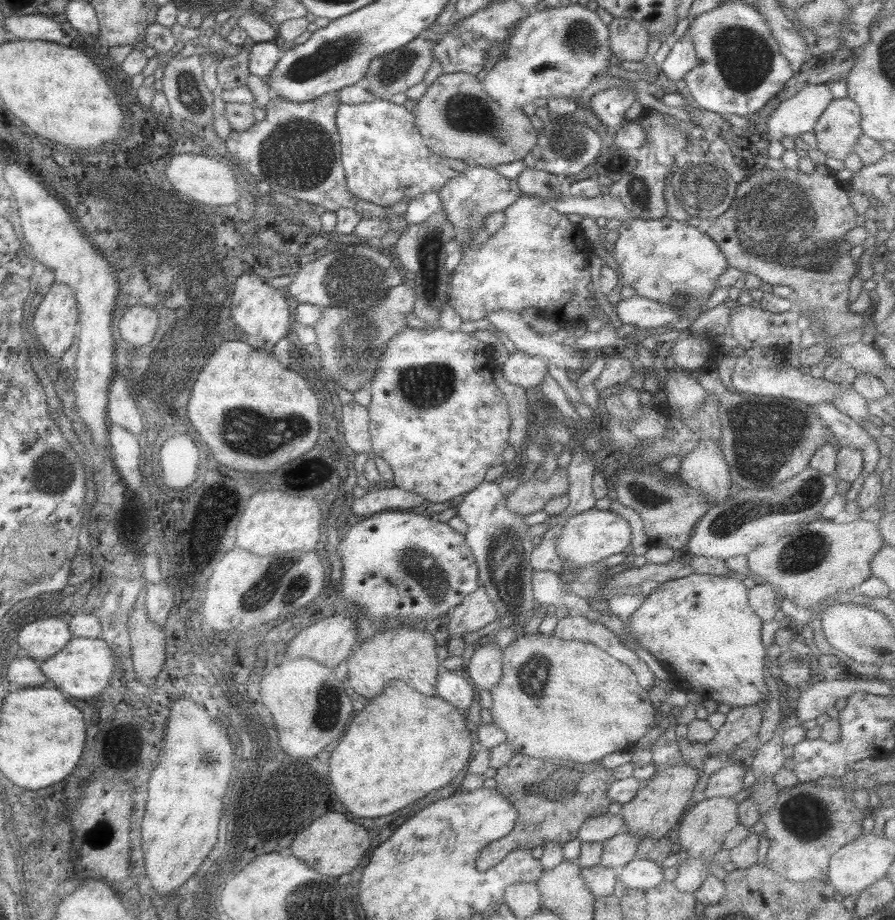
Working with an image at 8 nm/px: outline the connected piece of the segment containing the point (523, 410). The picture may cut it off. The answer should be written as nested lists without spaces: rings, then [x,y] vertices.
[[[498,367],[493,369],[492,379],[495,386],[502,392],[503,399],[507,402],[510,425],[507,443],[513,448],[516,456],[523,461],[523,442],[527,441],[526,431],[531,416],[525,397],[525,389],[509,384],[499,373]]]

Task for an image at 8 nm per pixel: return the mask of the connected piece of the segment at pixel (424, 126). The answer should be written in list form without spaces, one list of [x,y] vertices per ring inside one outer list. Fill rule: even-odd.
[[[463,72],[442,73],[430,85],[427,85],[425,93],[416,100],[411,111],[413,124],[429,152],[440,155],[442,158],[457,159],[467,167],[482,166],[495,169],[499,165],[522,160],[536,143],[538,135],[537,130],[533,129],[528,116],[521,109],[505,112],[487,96],[475,76]]]

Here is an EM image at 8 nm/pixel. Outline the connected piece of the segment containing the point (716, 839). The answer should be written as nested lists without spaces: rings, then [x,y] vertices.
[[[731,798],[703,799],[694,806],[687,808],[680,817],[681,822],[675,826],[678,832],[677,844],[679,844],[680,850],[683,850],[687,857],[700,858],[704,862],[708,862],[709,872],[717,880],[723,880],[726,872],[721,868],[721,865],[713,864],[714,854],[720,849],[725,833],[738,823],[736,806],[737,804]]]

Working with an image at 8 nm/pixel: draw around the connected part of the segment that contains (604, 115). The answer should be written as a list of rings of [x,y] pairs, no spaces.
[[[615,87],[597,91],[586,101],[588,109],[607,130],[614,132],[624,119],[623,113],[634,101],[633,93],[623,92]]]

